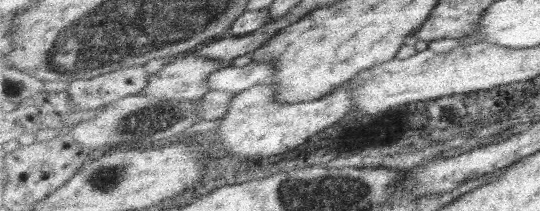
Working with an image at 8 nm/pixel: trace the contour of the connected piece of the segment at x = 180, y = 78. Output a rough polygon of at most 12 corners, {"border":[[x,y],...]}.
{"border":[[198,53],[150,76],[142,95],[201,100],[210,77],[230,67]]}

